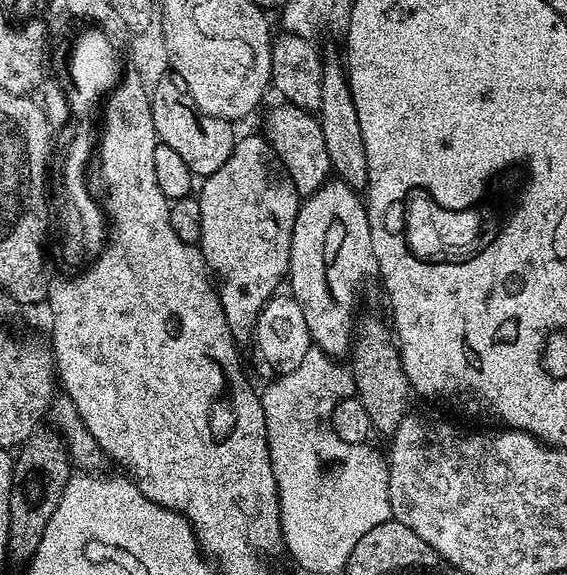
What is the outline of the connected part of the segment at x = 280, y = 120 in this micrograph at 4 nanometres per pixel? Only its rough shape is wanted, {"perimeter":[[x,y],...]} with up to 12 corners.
{"perimeter":[[277,102],[263,135],[298,197],[330,179],[314,113]]}

